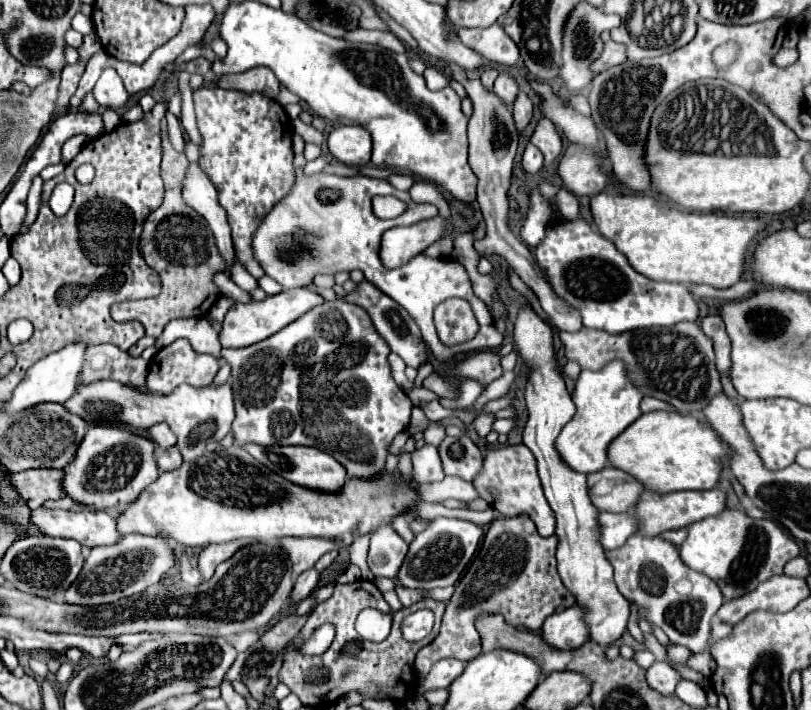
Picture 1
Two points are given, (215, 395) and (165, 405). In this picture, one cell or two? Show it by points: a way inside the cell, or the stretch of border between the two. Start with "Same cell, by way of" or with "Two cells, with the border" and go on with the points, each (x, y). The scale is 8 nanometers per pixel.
Same cell, by way of (203, 399)

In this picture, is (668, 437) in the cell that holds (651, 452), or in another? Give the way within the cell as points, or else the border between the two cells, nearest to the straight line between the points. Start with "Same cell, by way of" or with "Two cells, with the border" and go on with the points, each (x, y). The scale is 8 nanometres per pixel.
Same cell, by way of (662, 448)

